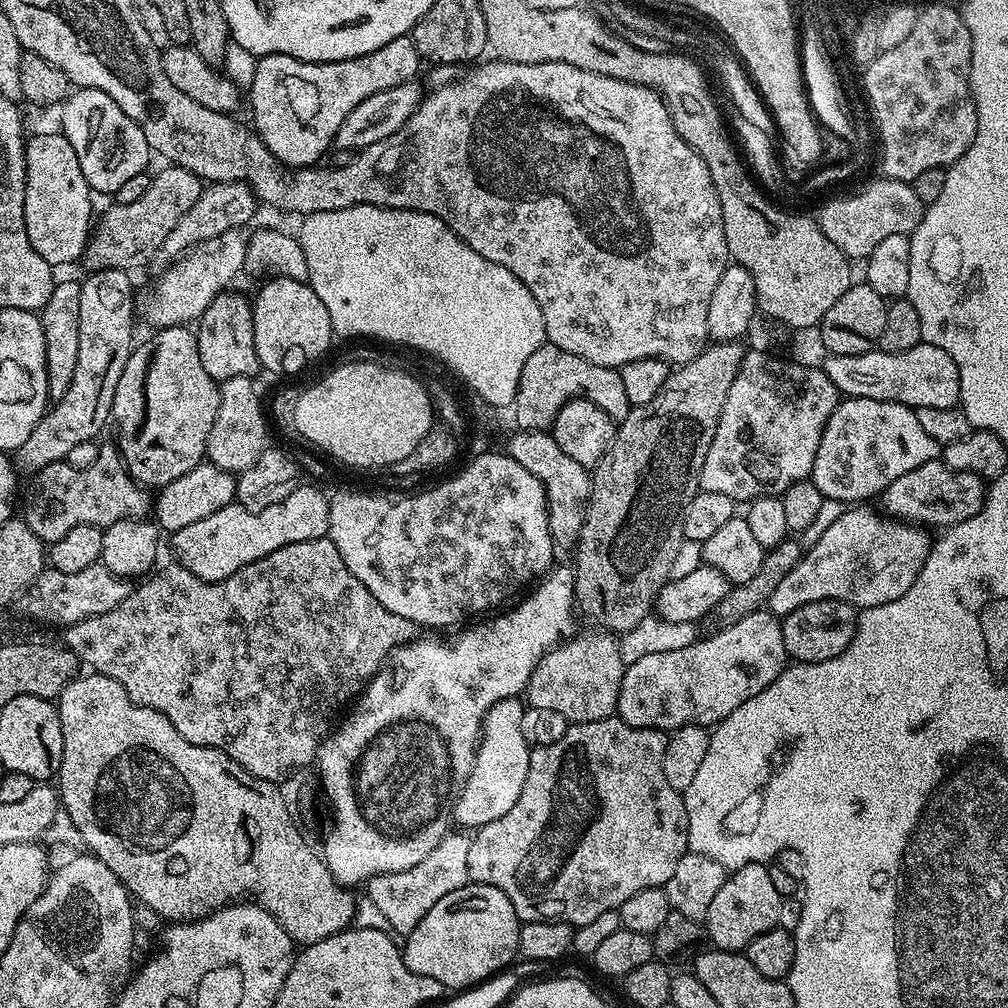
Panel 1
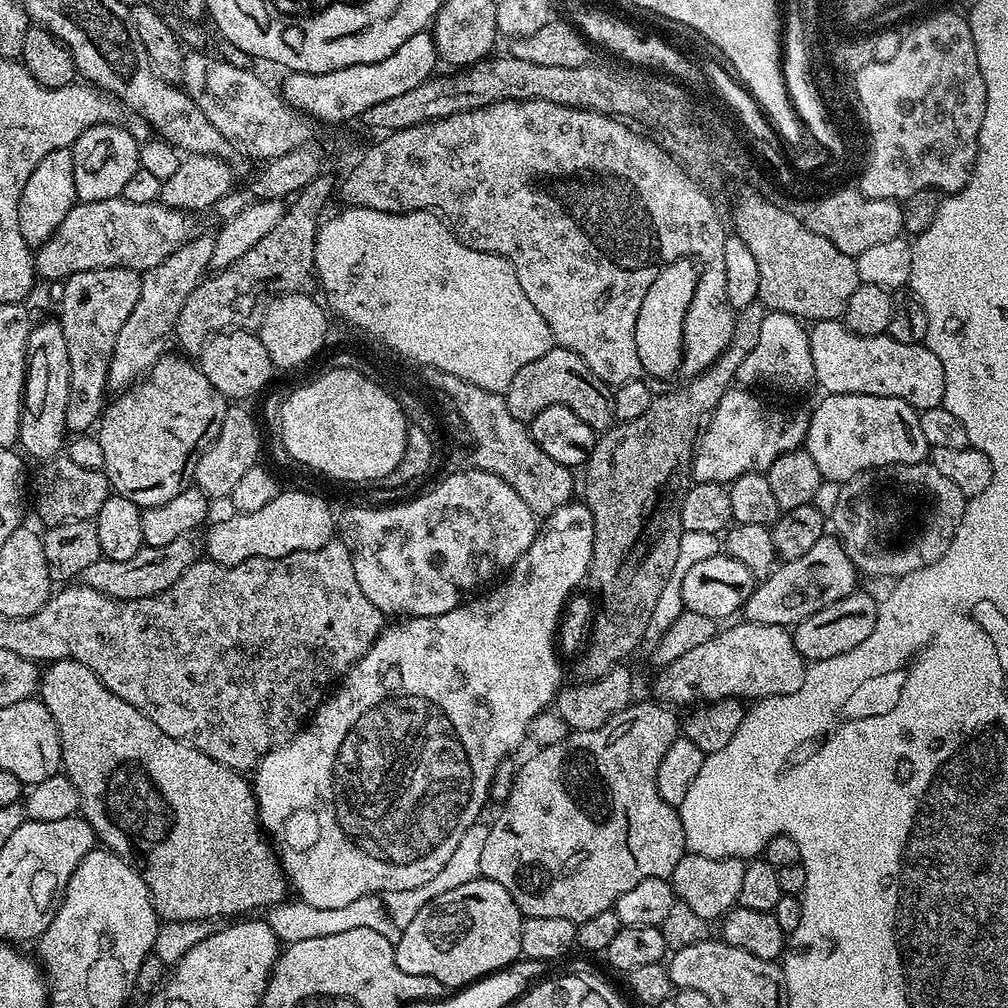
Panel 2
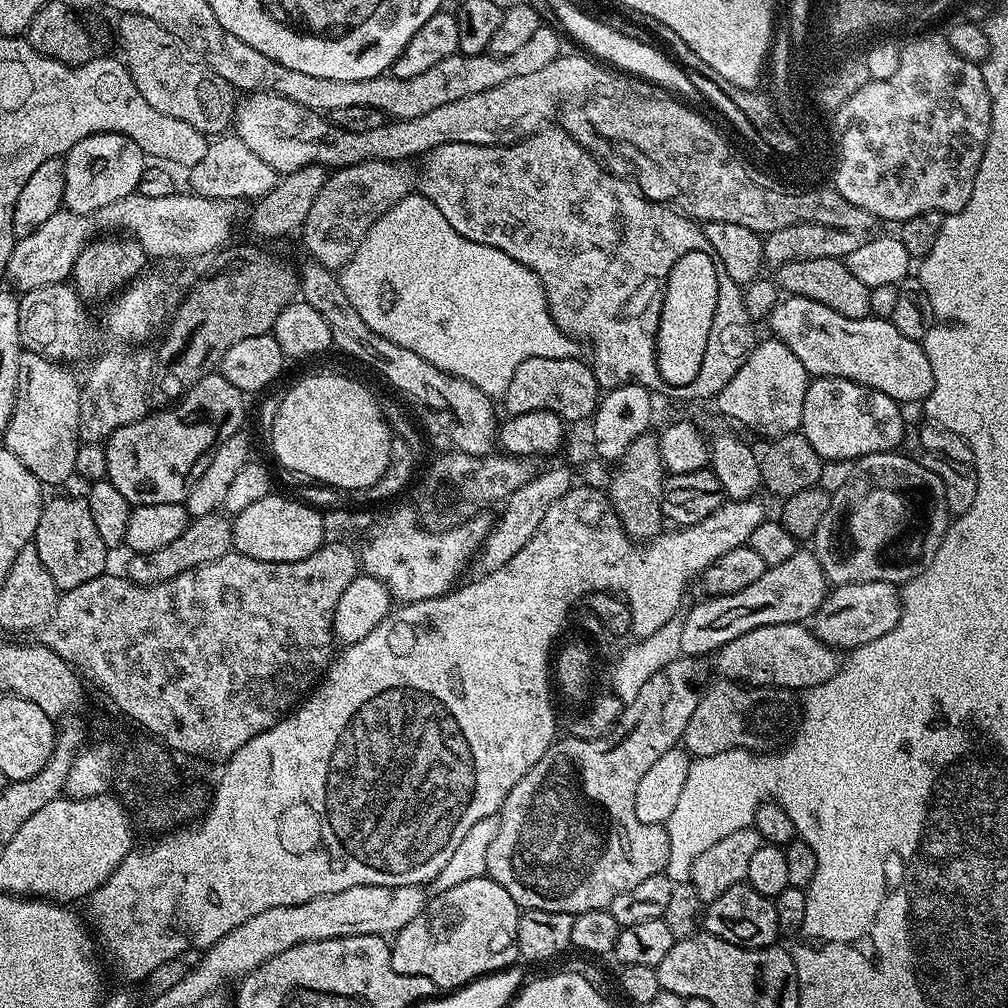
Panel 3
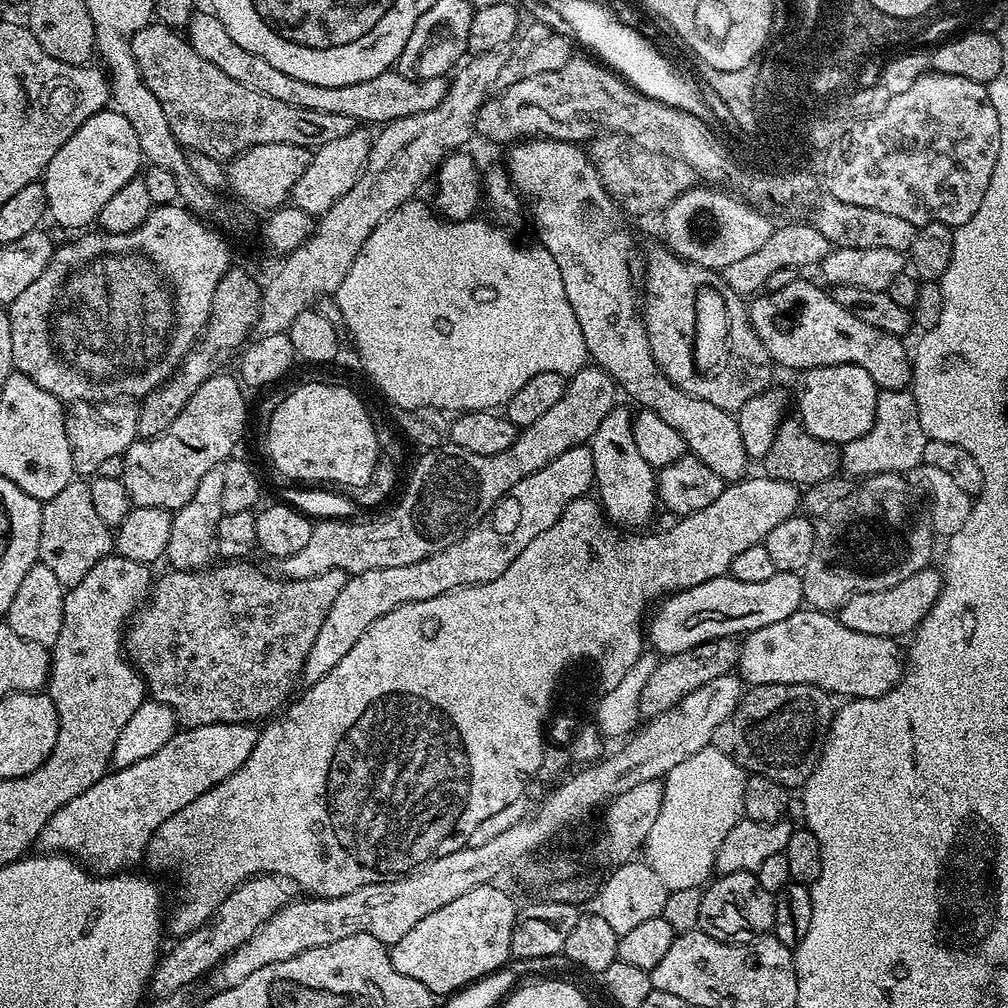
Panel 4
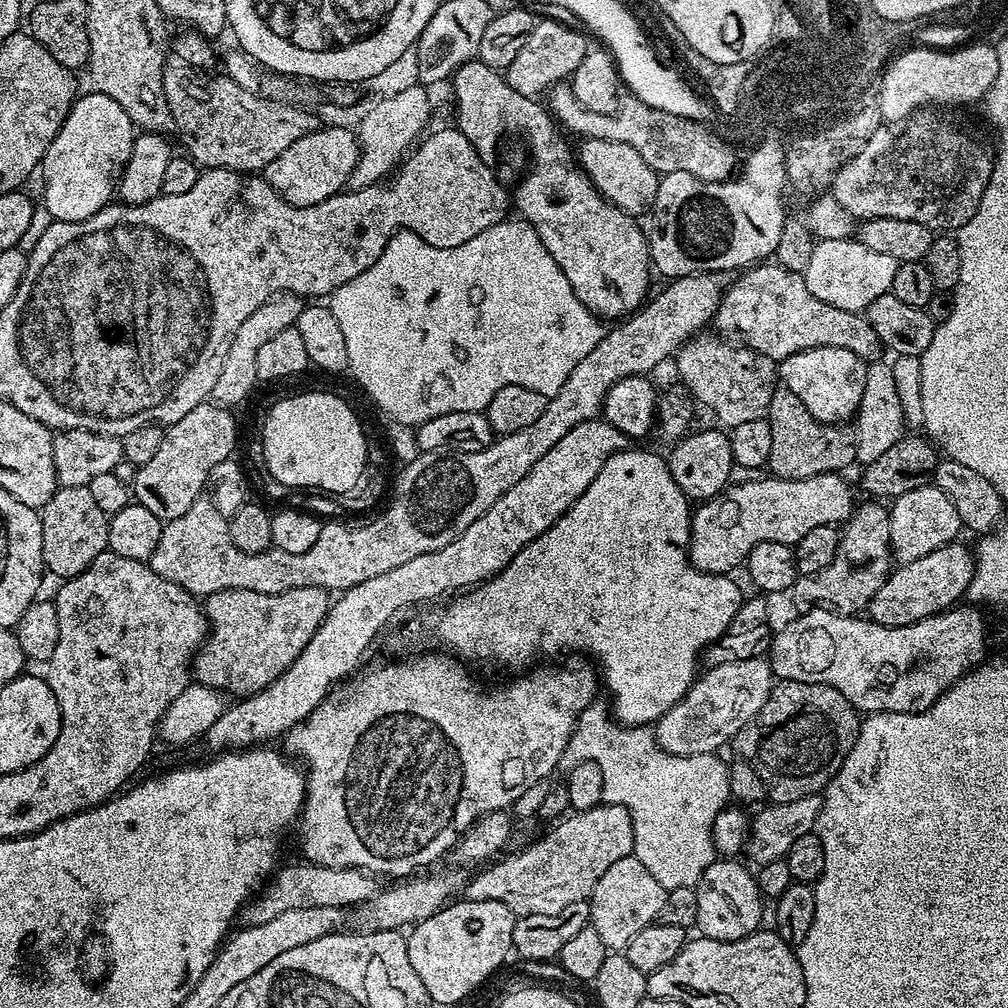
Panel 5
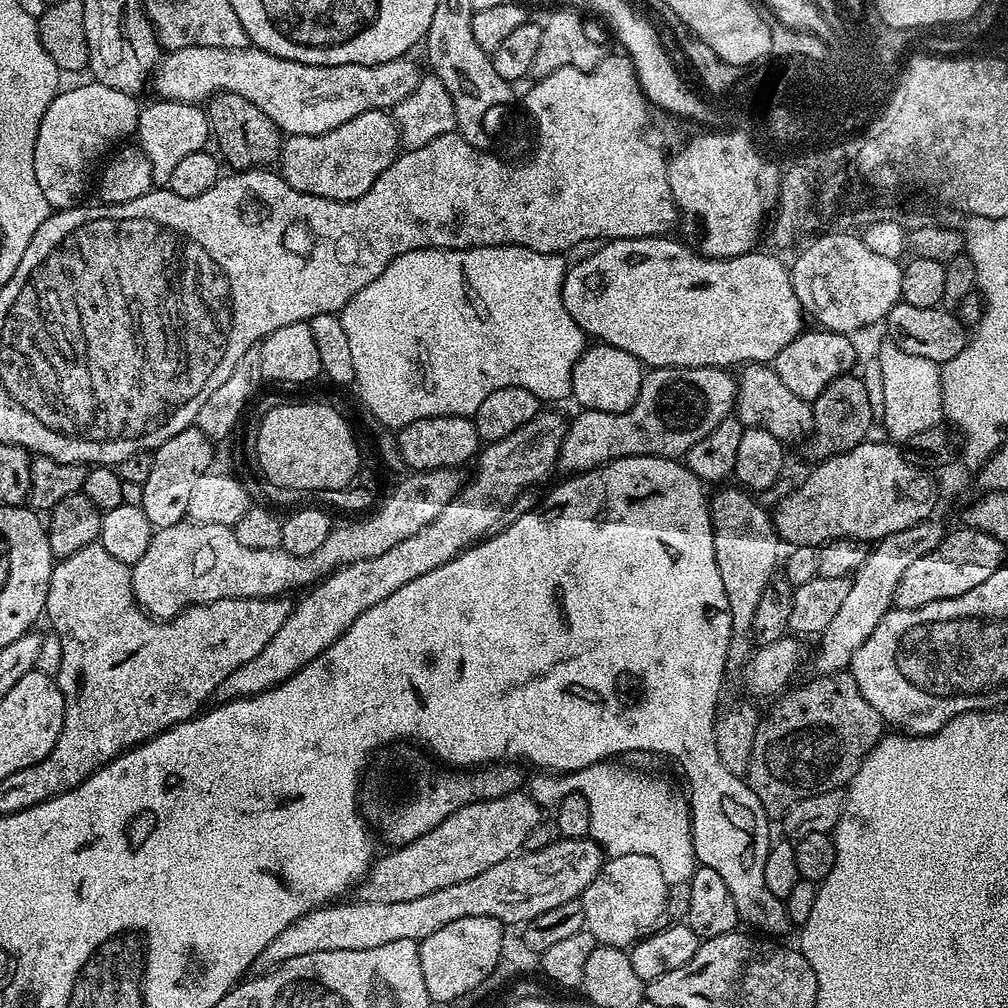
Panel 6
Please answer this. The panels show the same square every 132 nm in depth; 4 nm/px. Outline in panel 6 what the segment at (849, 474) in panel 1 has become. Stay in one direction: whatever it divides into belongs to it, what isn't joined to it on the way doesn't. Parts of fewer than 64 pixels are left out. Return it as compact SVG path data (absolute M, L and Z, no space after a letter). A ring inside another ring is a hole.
M805 330L794 342L788 343L783 350L778 350L774 367L778 378L795 396L806 401L814 401L834 382L834 378L851 373L857 367L856 348L852 345L853 337L842 332L827 330Z

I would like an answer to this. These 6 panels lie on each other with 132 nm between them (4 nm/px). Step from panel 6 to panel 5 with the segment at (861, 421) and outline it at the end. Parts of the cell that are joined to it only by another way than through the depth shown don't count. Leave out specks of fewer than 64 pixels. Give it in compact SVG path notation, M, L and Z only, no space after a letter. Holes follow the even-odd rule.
M777 386L770 398L768 415L770 426L770 458L767 471L778 480L801 480L818 474L843 473L843 468L857 463L856 433L847 423L823 424L790 390Z

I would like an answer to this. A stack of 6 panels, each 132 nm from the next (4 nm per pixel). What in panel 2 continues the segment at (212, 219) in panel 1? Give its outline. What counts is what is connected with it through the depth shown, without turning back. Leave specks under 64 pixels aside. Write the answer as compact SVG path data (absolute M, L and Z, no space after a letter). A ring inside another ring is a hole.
M197 234L174 250L170 258L158 262L158 266L141 275L138 303L134 305L134 310L130 310L130 318L126 318L114 342L114 354L108 371L108 386L113 393L119 394L131 388L169 351L168 340L170 344L176 331L178 314L182 314L186 298L190 298L192 291L212 268L215 245L215 235Z

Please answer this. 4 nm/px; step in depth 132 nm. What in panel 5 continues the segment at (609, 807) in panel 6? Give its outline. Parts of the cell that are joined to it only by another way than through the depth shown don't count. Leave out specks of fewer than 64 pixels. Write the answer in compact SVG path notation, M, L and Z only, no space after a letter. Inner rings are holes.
M594 702L581 710L568 739L564 757L560 760L560 768L567 770L577 760L593 760L598 770L602 770L603 803L622 804L630 814L634 826L632 851L642 866L646 866L646 870L650 870L650 874L654 874L654 878L658 878L666 890L676 887L695 888L706 866L710 866L718 856L716 843L712 841L712 830L716 826L718 814L724 811L730 800L728 764L711 752L671 756L658 747L655 739L636 736L632 740L633 729L610 718L609 709L605 705L604 708L600 702Z

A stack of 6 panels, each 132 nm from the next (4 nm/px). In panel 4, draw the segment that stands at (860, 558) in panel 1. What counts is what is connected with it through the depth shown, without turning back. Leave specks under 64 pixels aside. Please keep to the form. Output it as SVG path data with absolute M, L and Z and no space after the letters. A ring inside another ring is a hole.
M776 572L770 578L766 578L766 582L742 582L735 580L731 574L725 574L716 580L674 592L659 601L658 607L651 613L652 625L650 623L647 625L646 640L651 647L653 644L657 648L655 651L661 657L673 656L707 640L716 640L719 636L736 638L741 634L758 630L762 626L770 626L773 622L782 622L782 618L790 618L790 614L801 611L803 604L804 581L795 572Z

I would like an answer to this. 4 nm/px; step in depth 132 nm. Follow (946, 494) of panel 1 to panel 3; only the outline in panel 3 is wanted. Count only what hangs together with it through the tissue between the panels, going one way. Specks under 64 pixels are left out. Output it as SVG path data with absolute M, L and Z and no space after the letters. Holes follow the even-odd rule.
M893 450L864 455L852 464L845 483L831 493L830 510L826 510L822 522L818 522L814 537L814 551L829 585L874 581L904 584L933 561L952 521L946 506L945 487L938 474L925 468L919 459L911 460L902 453Z

